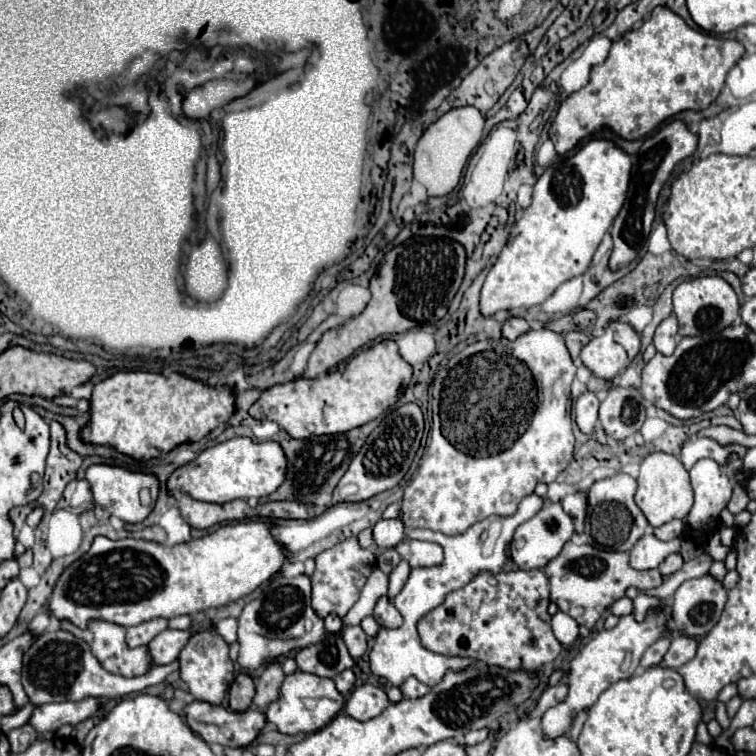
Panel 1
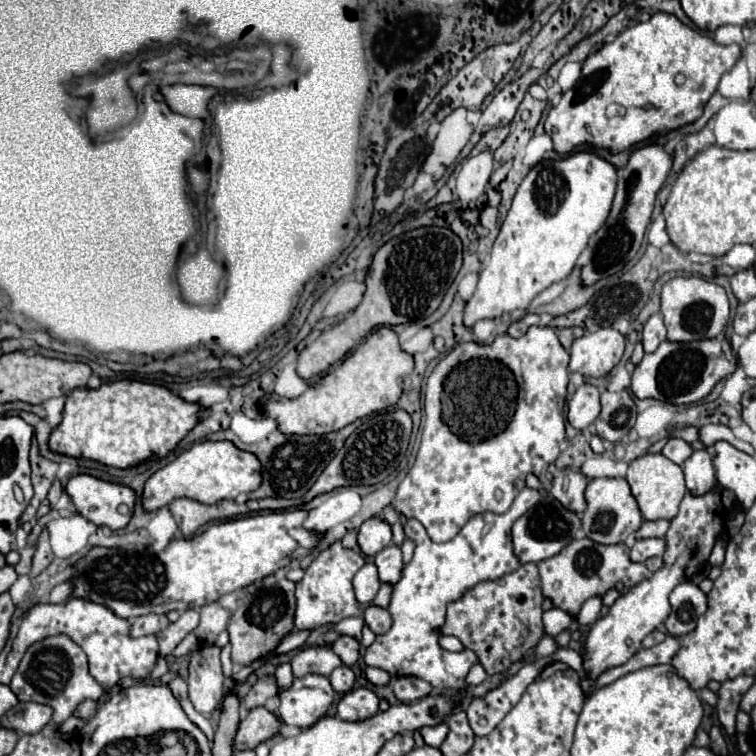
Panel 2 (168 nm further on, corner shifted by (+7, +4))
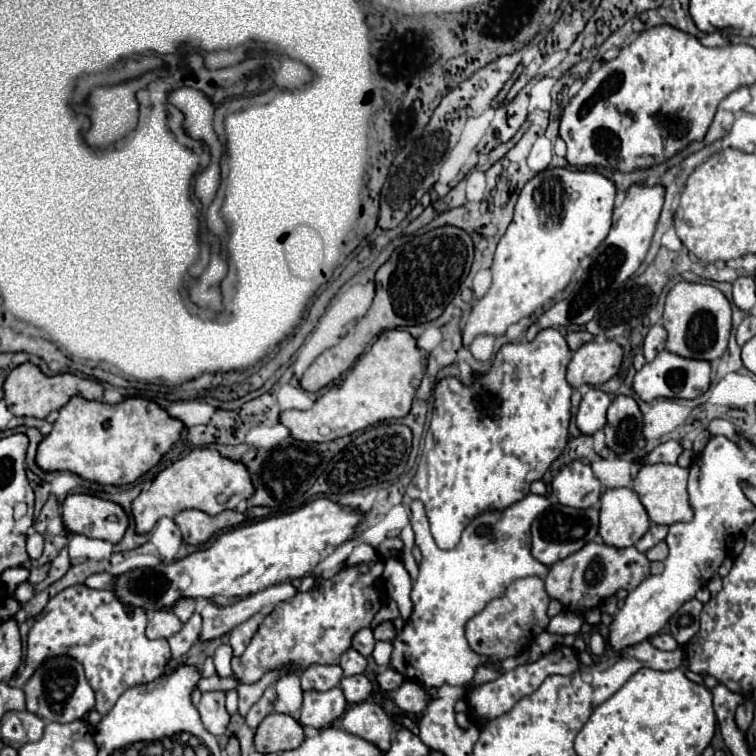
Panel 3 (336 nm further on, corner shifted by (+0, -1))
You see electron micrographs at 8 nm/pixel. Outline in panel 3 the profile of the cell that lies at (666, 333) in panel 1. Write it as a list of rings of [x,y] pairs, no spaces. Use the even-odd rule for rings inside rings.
[[[661,323],[653,325],[645,337],[645,345],[643,345],[643,355],[647,361],[653,361],[657,357],[659,351],[665,349],[665,341],[667,341],[667,331]]]

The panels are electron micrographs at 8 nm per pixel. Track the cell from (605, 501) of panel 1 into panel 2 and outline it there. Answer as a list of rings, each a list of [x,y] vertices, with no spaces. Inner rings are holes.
[[[596,478],[596,480],[590,480],[588,488],[586,488],[586,502],[588,502],[588,508],[582,516],[582,530],[594,542],[620,544],[632,532],[636,532],[642,524],[640,508],[638,508],[638,504],[636,504],[636,500],[630,492],[630,486],[624,478]],[[598,520],[604,520],[604,528],[598,528]]]

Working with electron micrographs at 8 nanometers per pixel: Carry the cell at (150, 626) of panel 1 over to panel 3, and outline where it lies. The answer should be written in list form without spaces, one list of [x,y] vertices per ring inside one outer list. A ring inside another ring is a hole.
[[[155,611],[149,615],[147,639],[167,639],[181,629],[181,621],[171,611]]]

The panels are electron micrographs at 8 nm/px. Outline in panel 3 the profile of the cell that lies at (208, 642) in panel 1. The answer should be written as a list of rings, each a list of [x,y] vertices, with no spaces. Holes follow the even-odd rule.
[[[205,691],[197,709],[209,733],[221,737],[227,731],[229,713],[225,709],[225,691]]]

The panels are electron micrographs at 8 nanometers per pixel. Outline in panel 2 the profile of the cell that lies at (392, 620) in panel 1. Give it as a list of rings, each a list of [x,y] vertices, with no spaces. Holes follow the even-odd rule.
[[[368,606],[364,610],[364,622],[374,634],[386,634],[392,626],[390,612],[384,608],[378,608],[378,606]]]

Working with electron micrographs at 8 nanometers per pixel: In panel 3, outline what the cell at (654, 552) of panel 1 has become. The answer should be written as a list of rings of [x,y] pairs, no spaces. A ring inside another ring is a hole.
[[[665,541],[657,543],[657,545],[655,545],[653,549],[649,549],[645,555],[647,555],[649,561],[665,561],[665,557],[667,557],[667,543],[665,543]]]

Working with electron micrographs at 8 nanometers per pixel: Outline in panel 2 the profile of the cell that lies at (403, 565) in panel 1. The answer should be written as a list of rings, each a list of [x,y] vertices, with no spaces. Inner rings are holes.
[[[382,584],[382,588],[378,590],[376,598],[372,600],[372,604],[374,604],[374,606],[380,606],[380,608],[388,608],[390,596],[392,596],[392,586],[390,586],[390,584]]]

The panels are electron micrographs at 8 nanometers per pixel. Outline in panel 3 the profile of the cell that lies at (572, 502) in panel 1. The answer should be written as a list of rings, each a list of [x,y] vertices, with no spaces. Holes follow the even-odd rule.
[[[581,461],[565,465],[563,471],[553,479],[551,487],[559,503],[575,509],[595,507],[601,497],[601,483],[593,477],[591,467]]]

